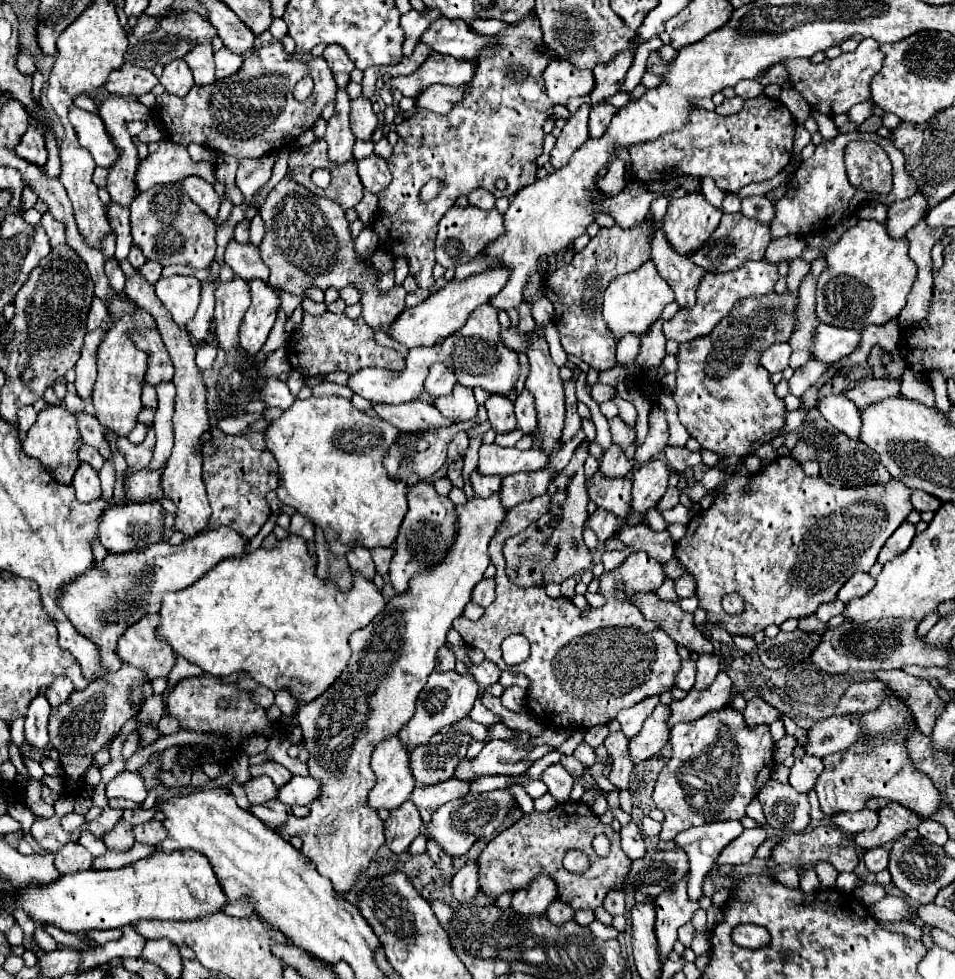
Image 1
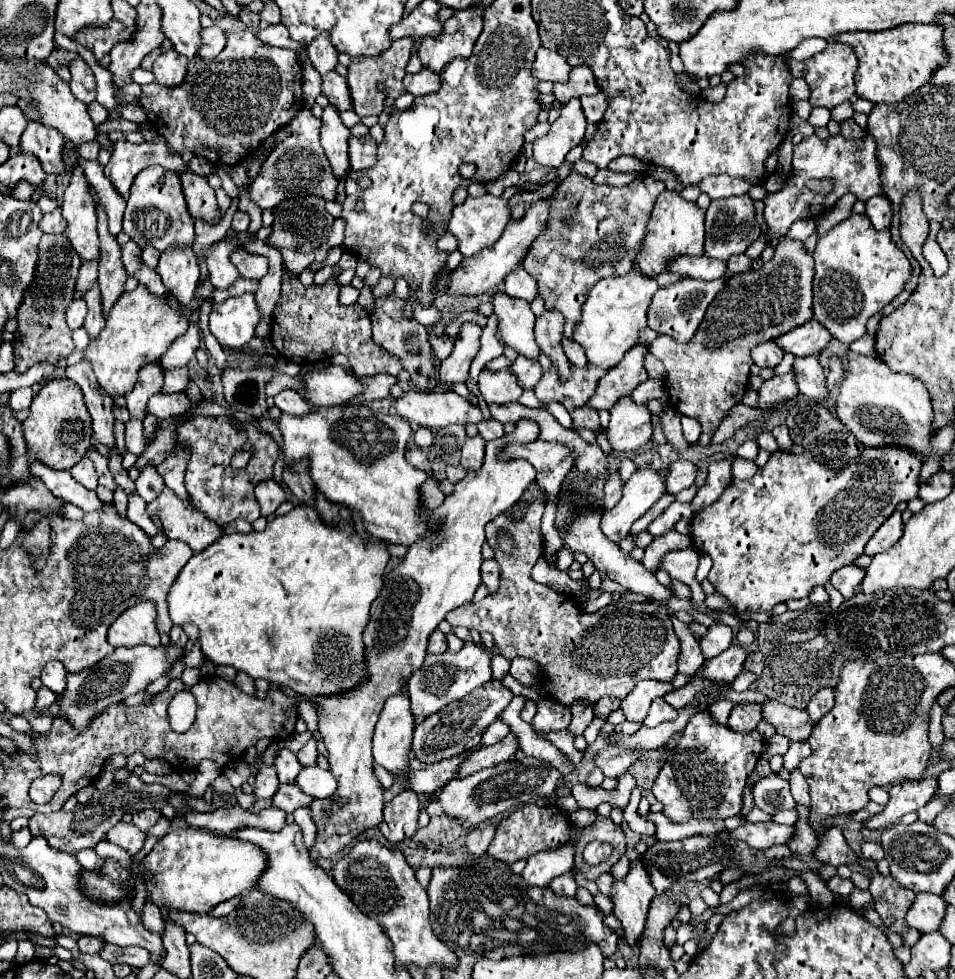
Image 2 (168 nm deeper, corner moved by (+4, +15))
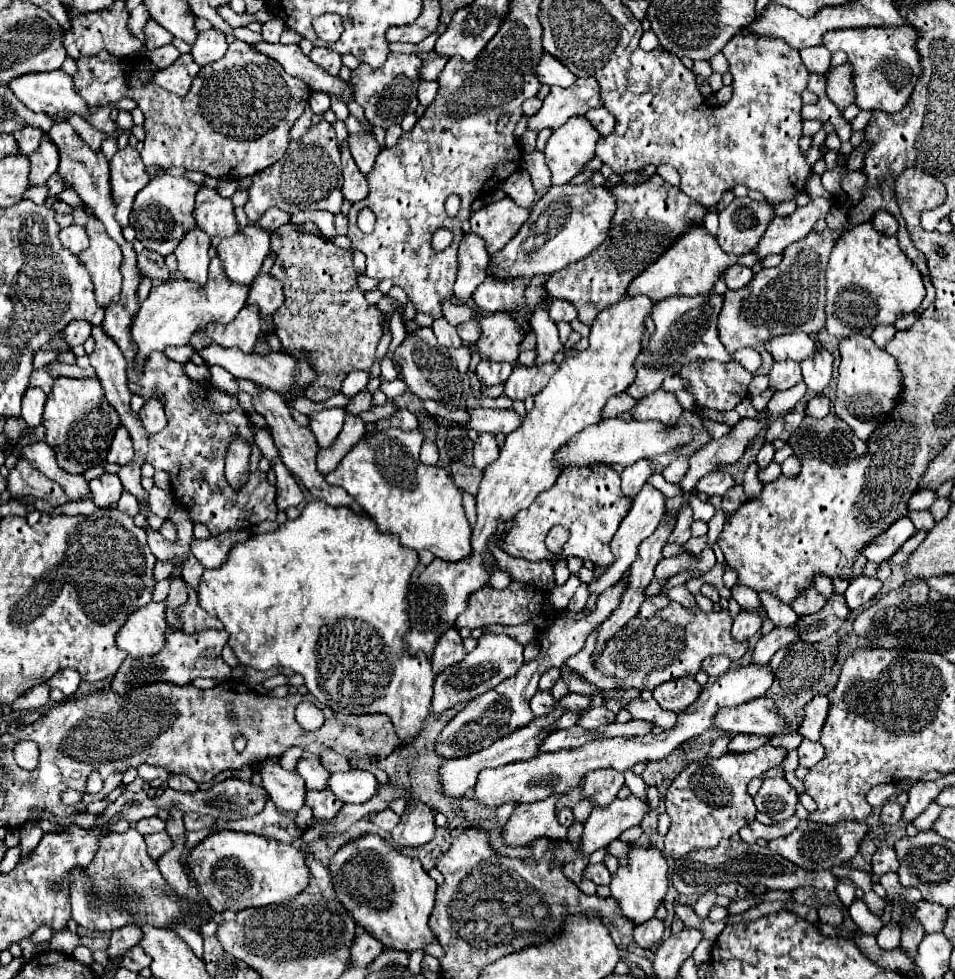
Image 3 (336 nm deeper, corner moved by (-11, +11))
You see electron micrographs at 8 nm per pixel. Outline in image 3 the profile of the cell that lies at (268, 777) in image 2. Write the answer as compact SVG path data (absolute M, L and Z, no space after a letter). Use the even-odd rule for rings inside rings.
M273 762L261 764L259 772L263 788L281 812L299 812L305 806L305 780L297 772L287 772Z

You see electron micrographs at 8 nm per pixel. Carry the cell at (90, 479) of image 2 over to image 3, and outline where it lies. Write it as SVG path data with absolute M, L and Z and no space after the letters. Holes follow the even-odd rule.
M103 474L95 480L89 482L91 494L93 494L93 502L97 508L109 508L113 504L117 504L117 500L121 498L123 486L117 474Z

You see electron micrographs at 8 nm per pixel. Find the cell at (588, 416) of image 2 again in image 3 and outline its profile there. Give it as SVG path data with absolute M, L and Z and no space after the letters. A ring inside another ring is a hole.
M625 392L619 396L611 396L611 400L607 402L607 408L603 410L603 418L617 418L625 412L633 412L635 408L635 400L631 400L631 396L627 396Z

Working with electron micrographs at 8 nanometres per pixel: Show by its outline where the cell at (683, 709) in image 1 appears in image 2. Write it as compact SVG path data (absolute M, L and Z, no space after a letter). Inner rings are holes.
M732 644L728 650L724 650L722 654L706 660L702 664L702 676L706 680L714 680L714 682L724 682L730 684L740 672L742 672L742 662L746 658L746 650Z

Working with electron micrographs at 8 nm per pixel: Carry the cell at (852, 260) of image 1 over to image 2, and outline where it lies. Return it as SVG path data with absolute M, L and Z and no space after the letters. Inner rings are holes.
M852 214L818 240L814 270L814 318L820 320L834 338L852 344L864 336L870 316L880 312L904 290L912 264L892 240L890 228L876 230L866 214Z

